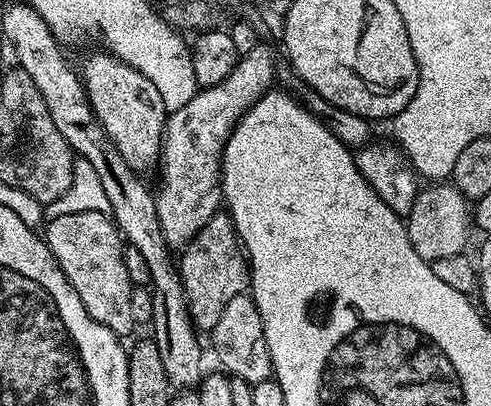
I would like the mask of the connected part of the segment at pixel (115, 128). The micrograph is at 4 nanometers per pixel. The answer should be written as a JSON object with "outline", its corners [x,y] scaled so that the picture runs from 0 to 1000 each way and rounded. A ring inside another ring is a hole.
{"outline":[[[216,126],[200,128],[171,145],[169,170],[165,160],[165,187],[185,271],[238,372],[246,372],[246,392],[255,392],[255,401],[277,426],[297,429],[297,416],[314,419],[326,404],[344,273],[332,261],[320,214],[312,214],[312,204],[287,185],[275,160],[228,140]]]}

